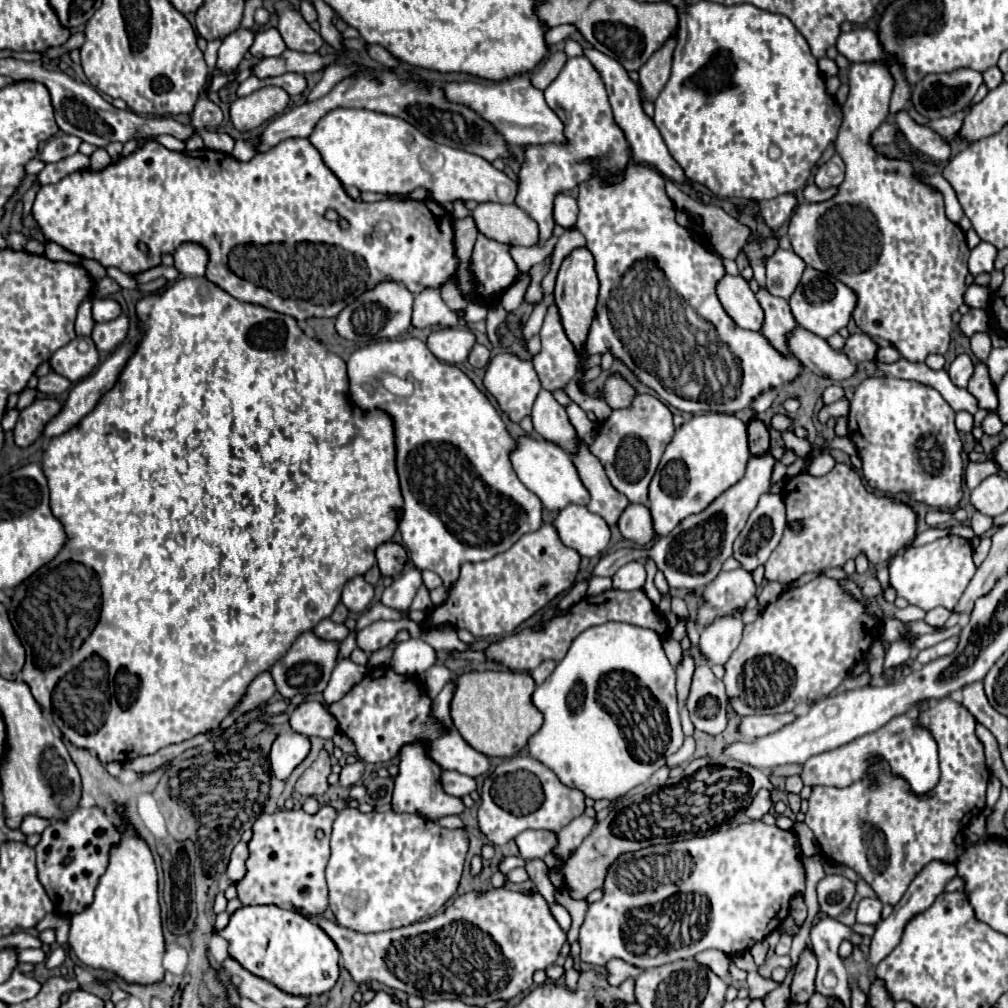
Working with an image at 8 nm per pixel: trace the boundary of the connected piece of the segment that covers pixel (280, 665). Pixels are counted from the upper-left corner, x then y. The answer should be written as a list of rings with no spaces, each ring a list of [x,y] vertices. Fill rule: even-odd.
[[[312,631],[302,633],[294,645],[290,647],[290,651],[276,661],[276,665],[270,669],[274,683],[280,691],[282,697],[292,699],[294,695],[314,695],[314,693],[322,693],[330,681],[332,669],[336,667],[338,661],[338,651],[340,651],[340,643],[338,641],[324,641],[318,639]]]

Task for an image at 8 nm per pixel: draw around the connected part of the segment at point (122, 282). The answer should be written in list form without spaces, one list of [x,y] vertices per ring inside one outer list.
[[[110,267],[110,269],[108,269],[108,277],[112,277],[122,289],[136,289],[136,287],[138,287],[138,281],[136,281],[136,279],[124,275],[124,273],[118,271],[116,267]]]

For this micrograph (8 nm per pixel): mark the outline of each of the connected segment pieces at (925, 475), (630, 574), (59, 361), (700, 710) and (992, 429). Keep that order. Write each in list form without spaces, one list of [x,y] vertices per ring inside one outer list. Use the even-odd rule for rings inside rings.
[[[892,377],[862,381],[850,401],[848,437],[862,459],[866,483],[888,495],[904,493],[928,507],[956,509],[962,501],[964,461],[954,415],[944,397],[922,383]],[[924,441],[936,441],[936,447],[928,451],[918,449],[918,443],[922,447]]]
[[[632,561],[626,563],[624,567],[620,567],[614,577],[612,577],[612,589],[620,589],[620,591],[634,591],[634,589],[642,589],[646,581],[646,569],[644,563]]]
[[[76,337],[50,357],[52,369],[72,383],[90,375],[96,369],[98,361],[100,355],[90,337]]]
[[[710,665],[696,667],[690,695],[686,699],[694,727],[710,735],[722,733],[726,727],[726,705],[728,697],[722,679],[712,673]]]
[[[991,412],[990,415],[982,421],[982,429],[984,429],[984,433],[988,433],[988,435],[992,435],[992,433],[996,433],[996,431],[1001,431],[1003,426],[1004,424],[994,412]]]

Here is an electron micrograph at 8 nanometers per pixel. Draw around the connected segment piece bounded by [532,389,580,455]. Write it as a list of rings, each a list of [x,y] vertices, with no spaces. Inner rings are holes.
[[[542,389],[538,393],[538,399],[532,409],[532,423],[534,423],[534,431],[542,439],[556,443],[570,455],[578,451],[580,439],[576,435],[576,429],[572,427],[566,409],[552,397],[548,389]]]

